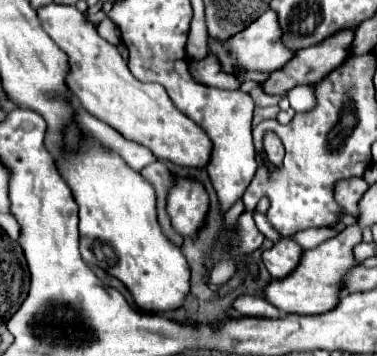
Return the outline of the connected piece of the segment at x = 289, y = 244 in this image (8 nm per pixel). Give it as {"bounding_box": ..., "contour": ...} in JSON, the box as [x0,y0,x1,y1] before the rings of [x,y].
{"bounding_box":[262,239,302,279],"contour":[[[280,239],[272,249],[262,253],[262,263],[268,269],[268,273],[278,279],[286,277],[300,261],[302,247],[294,239]]]}

